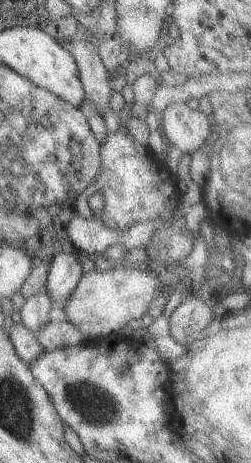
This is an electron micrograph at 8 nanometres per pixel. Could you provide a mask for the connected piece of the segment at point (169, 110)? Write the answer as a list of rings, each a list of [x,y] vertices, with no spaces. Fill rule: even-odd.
[[[185,102],[166,105],[159,117],[165,139],[183,154],[190,154],[207,139],[209,119],[199,109],[189,108]]]

